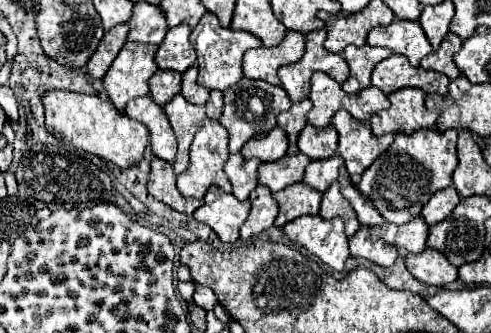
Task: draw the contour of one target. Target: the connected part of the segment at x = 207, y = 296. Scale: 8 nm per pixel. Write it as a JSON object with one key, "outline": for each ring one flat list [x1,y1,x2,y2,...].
{"outline":[[197,284,197,290,195,290,193,300,197,302,197,306,201,306,201,308,207,310,207,312,213,310,215,304,217,304,217,296,213,294,213,290,205,290,205,288,199,286,199,284]]}

